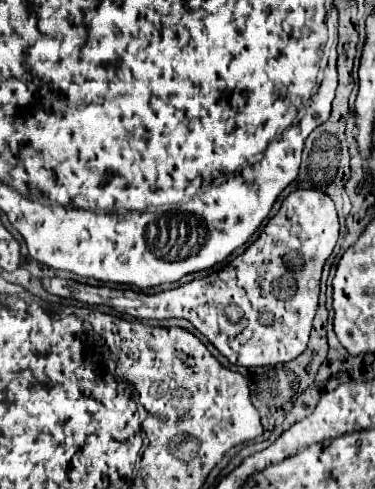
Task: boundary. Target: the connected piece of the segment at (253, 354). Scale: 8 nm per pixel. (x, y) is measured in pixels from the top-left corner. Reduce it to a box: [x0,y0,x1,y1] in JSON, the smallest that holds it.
[42,188,338,368]

